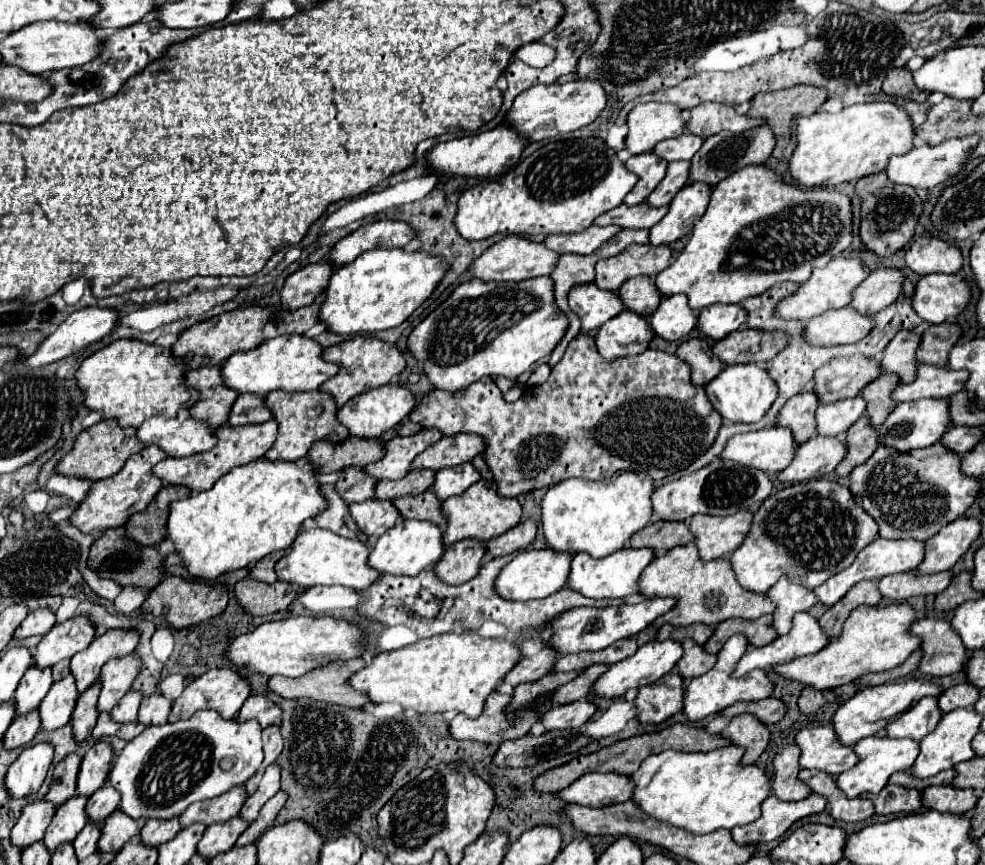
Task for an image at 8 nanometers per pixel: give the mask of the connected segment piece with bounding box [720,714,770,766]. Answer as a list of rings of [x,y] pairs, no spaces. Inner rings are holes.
[[[750,714],[734,716],[730,724],[720,732],[720,736],[728,738],[734,746],[740,746],[746,750],[742,756],[742,766],[754,764],[770,740],[768,728]]]

